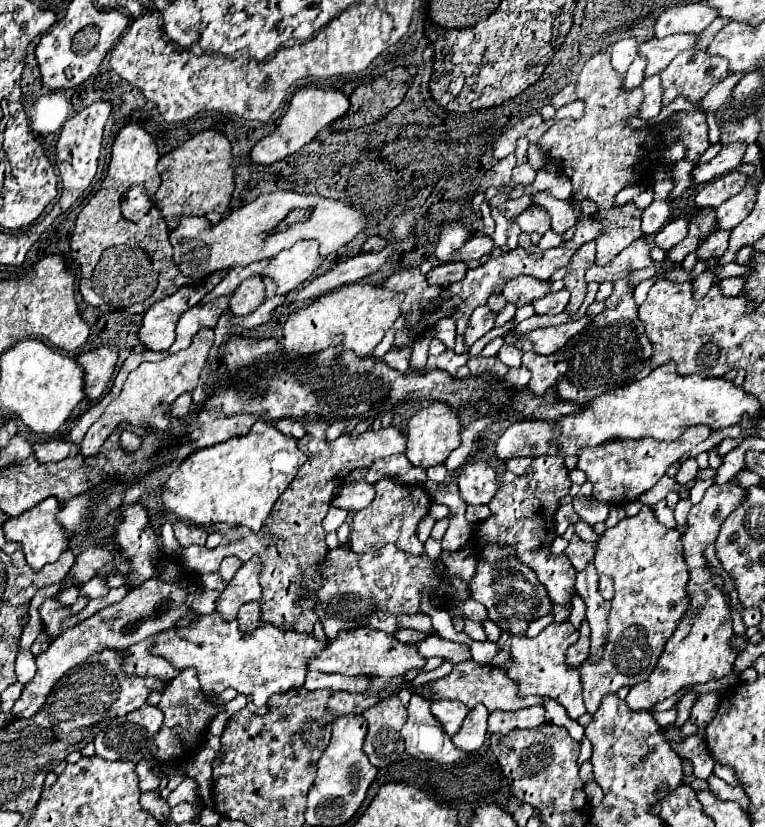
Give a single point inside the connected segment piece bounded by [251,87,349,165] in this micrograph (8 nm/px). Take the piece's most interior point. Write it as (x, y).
(311, 109)

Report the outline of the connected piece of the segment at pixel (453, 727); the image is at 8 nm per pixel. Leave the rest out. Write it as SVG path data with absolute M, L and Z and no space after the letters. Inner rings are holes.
M433 701L431 713L443 725L447 735L455 735L461 729L469 709L459 701Z

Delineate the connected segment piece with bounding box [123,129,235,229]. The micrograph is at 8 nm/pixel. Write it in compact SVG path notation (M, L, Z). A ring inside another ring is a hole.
M207 129L191 137L187 143L177 147L175 151L163 155L159 159L159 173L161 173L161 187L157 191L157 201L153 203L143 193L129 195L129 201L123 203L123 215L129 221L139 221L151 205L159 205L161 215L165 217L169 229L175 229L181 221L181 217L205 217L211 223L219 223L223 219L223 213L229 207L233 189L235 189L235 177L231 167L233 155L231 155L231 141L217 129Z

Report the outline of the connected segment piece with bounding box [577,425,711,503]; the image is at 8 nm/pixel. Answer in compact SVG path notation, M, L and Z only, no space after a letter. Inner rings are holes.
M695 425L683 433L681 439L665 443L665 441L655 441L655 439L639 439L639 441L607 441L599 447L591 449L581 449L577 453L579 463L577 469L583 469L587 479L593 483L593 497L603 503L627 503L637 499L641 493L651 489L663 475L665 471L679 461L683 453L687 453L691 447L697 443L705 441L709 437L711 429L705 425Z

